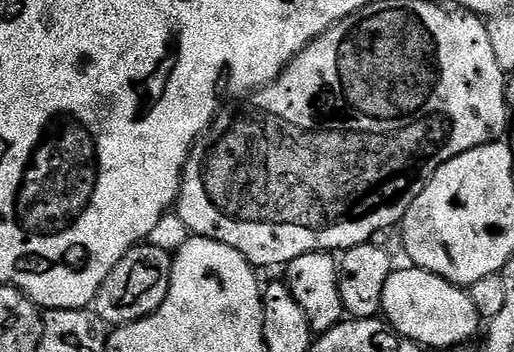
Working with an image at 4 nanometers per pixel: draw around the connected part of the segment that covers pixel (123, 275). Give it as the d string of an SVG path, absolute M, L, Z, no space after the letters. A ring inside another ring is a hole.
M141 244L126 252L118 264L114 264L114 272L106 276L100 291L96 293L94 309L96 315L109 327L124 326L128 322L137 322L150 316L166 300L170 288L173 255L162 248L154 248Z

